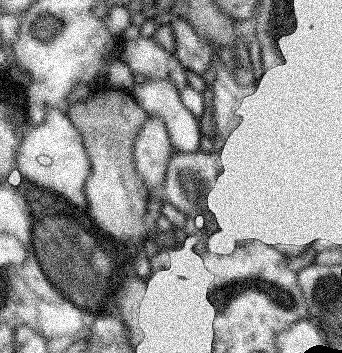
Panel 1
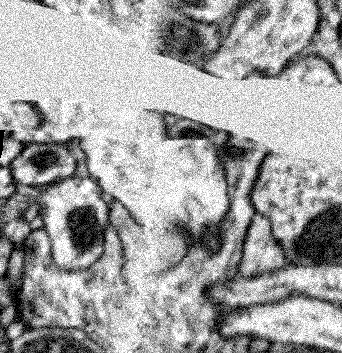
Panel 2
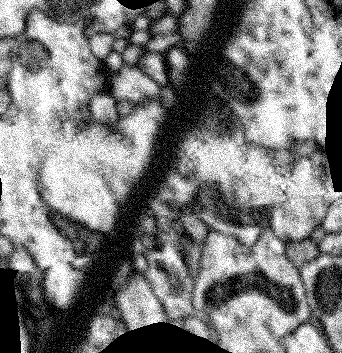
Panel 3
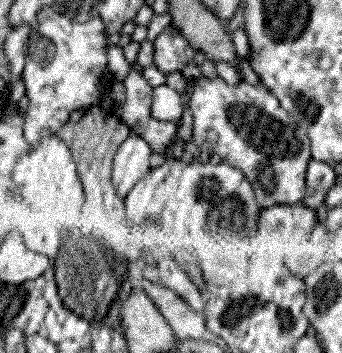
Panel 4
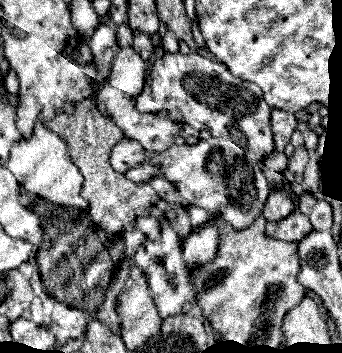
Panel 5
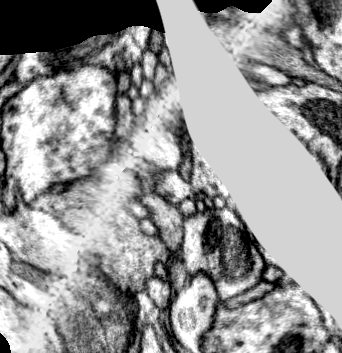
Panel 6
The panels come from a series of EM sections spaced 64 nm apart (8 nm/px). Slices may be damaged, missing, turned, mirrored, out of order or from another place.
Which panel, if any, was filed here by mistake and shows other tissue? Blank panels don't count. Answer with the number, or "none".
2

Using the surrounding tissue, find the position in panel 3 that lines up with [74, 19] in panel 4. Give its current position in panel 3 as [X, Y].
[68, 20]

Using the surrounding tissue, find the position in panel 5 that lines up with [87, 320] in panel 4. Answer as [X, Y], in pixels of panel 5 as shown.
[75, 309]

